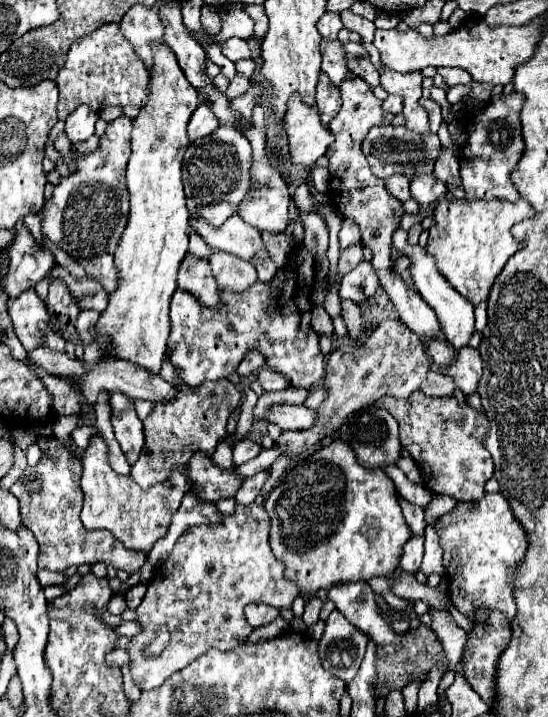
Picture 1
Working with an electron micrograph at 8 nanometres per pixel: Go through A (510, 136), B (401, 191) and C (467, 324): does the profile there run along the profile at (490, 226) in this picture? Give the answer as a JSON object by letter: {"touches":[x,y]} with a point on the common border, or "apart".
{"A":{"touches":[491,199]},"B":"apart","C":{"touches":[446,278]}}

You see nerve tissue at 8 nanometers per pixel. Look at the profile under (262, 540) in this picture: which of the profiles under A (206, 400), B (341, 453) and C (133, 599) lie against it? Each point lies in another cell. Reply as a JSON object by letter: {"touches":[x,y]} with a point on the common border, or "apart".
{"A":"apart","B":{"touches":[274,554]},"C":{"touches":[143,597]}}

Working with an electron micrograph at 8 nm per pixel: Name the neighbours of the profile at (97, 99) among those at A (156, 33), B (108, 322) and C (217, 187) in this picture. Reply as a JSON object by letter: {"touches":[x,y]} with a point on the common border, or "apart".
{"A":{"touches":[133,49]},"B":{"touches":[149,90]},"C":"apart"}

